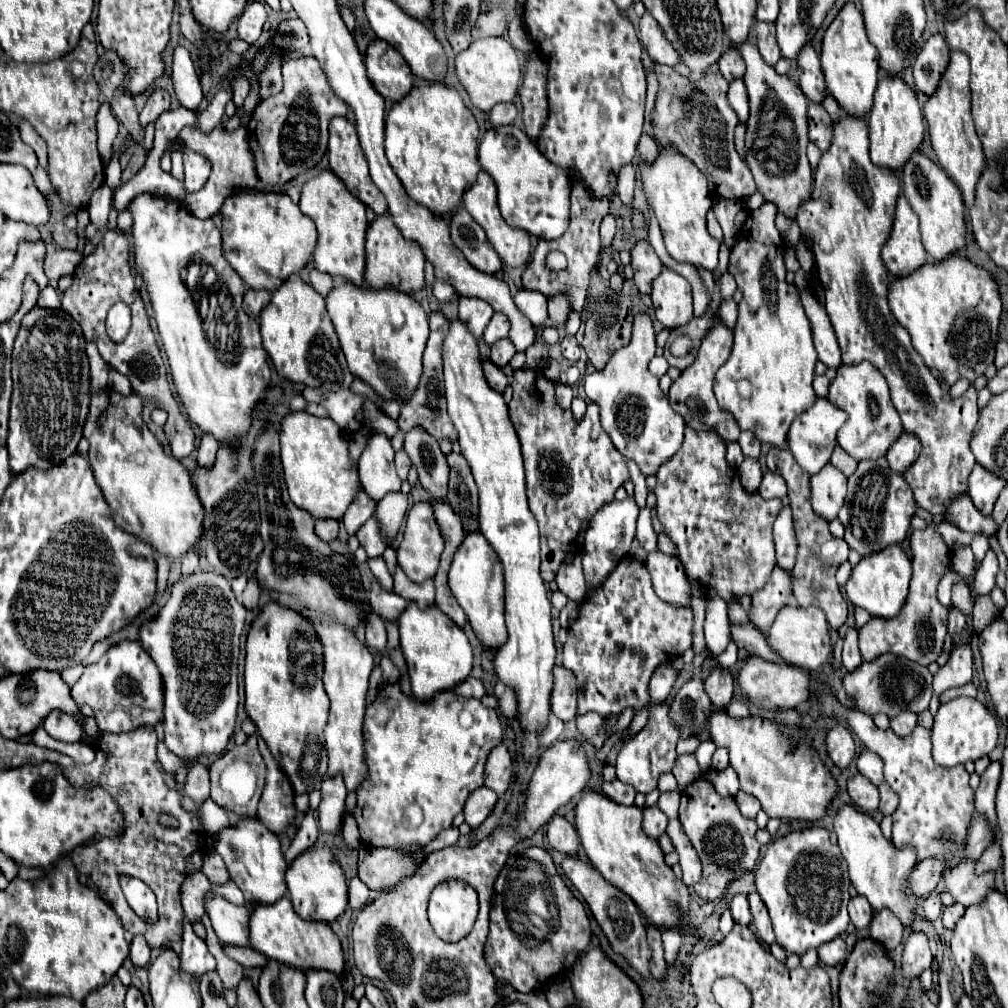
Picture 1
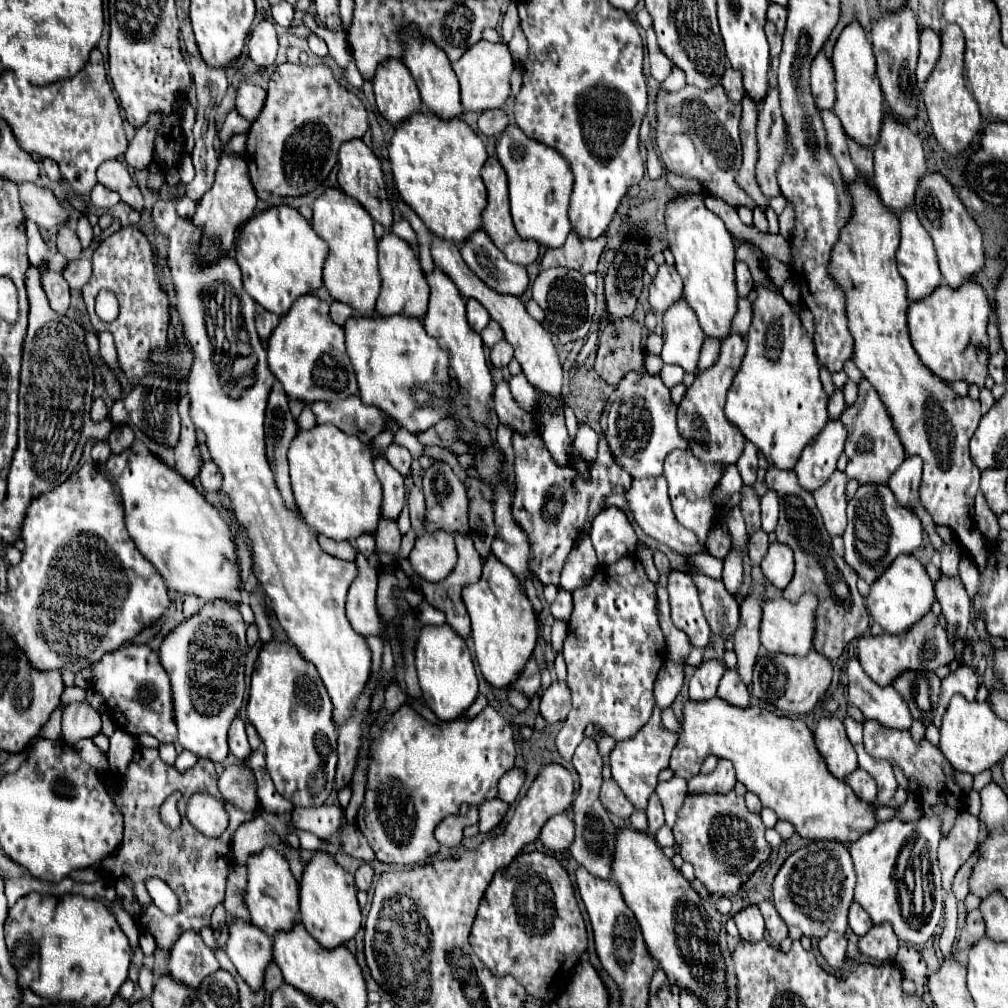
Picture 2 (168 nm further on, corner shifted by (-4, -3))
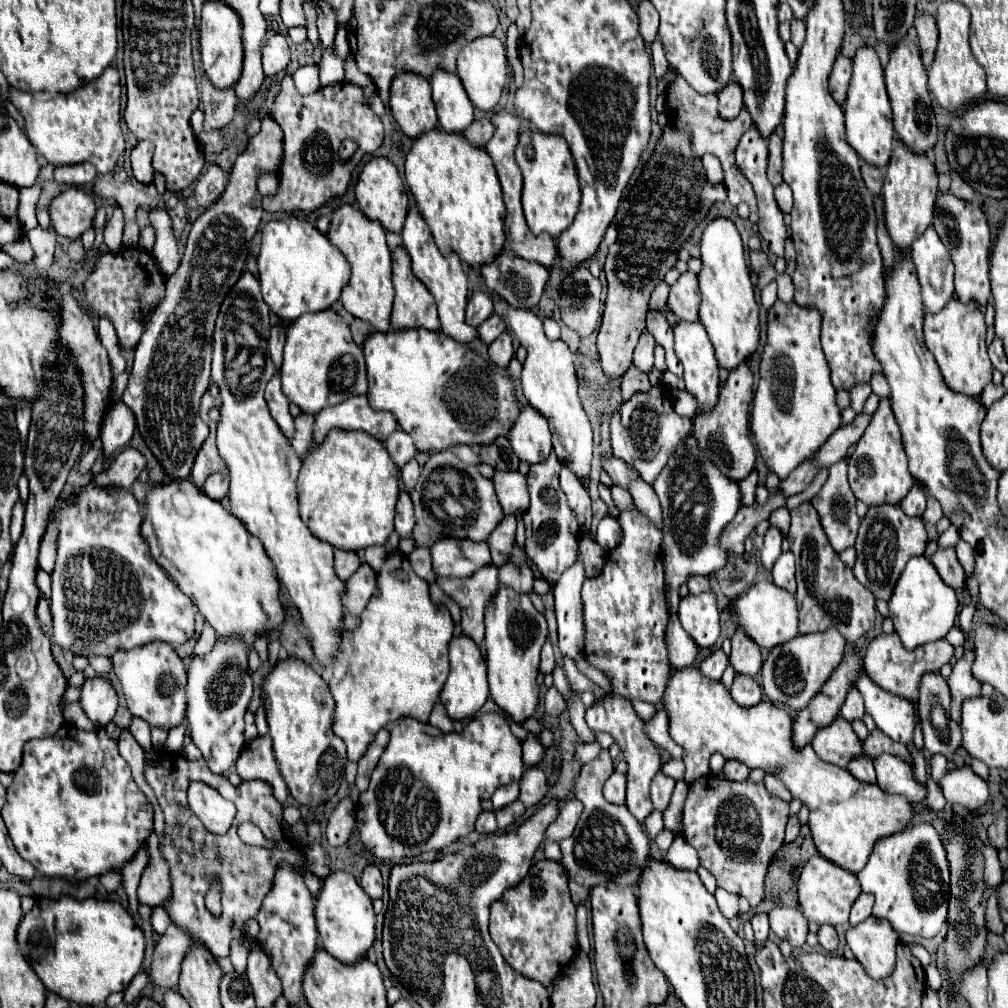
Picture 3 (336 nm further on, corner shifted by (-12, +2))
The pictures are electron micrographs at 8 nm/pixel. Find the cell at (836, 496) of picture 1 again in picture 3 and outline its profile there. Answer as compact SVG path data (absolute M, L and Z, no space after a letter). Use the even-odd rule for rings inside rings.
M839 460L831 466L829 478L823 484L823 488L819 490L819 494L811 500L813 508L819 512L819 520L823 524L823 530L825 530L831 546L835 548L835 552L843 552L855 544L855 536L859 532L859 516L855 512L855 502L857 502L857 498L853 496L849 482L847 482L847 462Z

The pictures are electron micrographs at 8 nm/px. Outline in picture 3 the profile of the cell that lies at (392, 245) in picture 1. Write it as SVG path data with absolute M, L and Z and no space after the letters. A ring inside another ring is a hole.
M403 246L393 250L393 286L395 302L391 314L393 330L427 328L437 332L439 318L431 292L425 284L411 272L411 260Z

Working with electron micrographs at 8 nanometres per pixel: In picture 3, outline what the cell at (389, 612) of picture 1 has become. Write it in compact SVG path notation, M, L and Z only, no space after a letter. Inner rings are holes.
M441 702L435 704L435 708L433 708L431 716L429 716L429 724L437 726L437 728L443 730L443 732L451 732L451 730L453 730L453 720L447 716L445 706L443 706Z

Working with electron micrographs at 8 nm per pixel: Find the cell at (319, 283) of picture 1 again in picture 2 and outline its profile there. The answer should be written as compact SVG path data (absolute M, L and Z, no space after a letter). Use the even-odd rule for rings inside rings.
M331 301L331 317L333 317L339 325L343 325L345 319L349 319L349 317L353 317L353 315L355 315L355 309L343 305L341 301Z

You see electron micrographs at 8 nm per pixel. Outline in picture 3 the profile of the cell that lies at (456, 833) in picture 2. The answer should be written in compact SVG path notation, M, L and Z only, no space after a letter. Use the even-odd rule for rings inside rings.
M519 782L509 784L509 786L503 786L503 788L499 788L499 790L493 794L493 806L499 810L501 806L507 806L507 804L515 802L517 796L519 796Z

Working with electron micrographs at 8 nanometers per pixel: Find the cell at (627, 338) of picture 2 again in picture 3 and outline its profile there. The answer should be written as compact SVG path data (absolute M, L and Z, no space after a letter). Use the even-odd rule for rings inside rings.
M631 366L627 370L627 374L621 380L621 392L623 392L623 400L629 400L635 392L649 392L651 384L649 378L645 374L641 374L635 366Z

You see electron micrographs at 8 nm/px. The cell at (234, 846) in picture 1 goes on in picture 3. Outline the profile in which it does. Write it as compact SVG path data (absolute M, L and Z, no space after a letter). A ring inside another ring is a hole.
M287 864L279 868L275 876L275 884L271 892L265 896L261 910L257 914L257 922L261 926L261 932L257 936L257 942L265 950L265 954L271 960L273 970L277 972L279 980L283 982L283 994L291 1006L301 1004L303 1000L303 976L305 968L311 964L317 952L317 926L315 926L315 898L307 890L303 878L299 872L293 872Z

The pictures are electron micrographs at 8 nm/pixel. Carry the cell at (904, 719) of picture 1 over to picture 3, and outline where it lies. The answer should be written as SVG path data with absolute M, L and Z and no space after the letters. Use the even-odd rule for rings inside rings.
M867 674L859 678L857 690L865 700L867 714L873 716L879 730L883 730L889 738L901 744L913 740L917 708L909 700L879 688L875 682L869 680Z

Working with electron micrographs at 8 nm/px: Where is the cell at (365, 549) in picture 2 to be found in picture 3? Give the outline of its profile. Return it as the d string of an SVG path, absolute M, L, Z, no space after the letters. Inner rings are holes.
M371 546L371 548L367 548L365 552L365 562L375 570L375 574L379 572L379 568L381 568L381 564L383 564L383 560L385 560L385 550L383 550L383 546Z

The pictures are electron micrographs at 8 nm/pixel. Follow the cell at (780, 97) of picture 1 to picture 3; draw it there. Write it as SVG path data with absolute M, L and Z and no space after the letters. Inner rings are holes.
M775 132L769 138L769 168L767 168L767 178L773 186L779 186L783 182L781 178L781 138Z

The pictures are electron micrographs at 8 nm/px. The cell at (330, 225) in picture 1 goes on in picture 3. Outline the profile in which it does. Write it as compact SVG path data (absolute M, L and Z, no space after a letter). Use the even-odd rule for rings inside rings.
M343 204L333 212L327 238L341 250L341 254L347 258L351 266L351 280L341 294L345 310L355 318L369 322L375 332L387 332L391 326L389 316L395 292L391 284L391 252L385 242L383 226L379 226L379 222L371 222L369 218L365 218L363 212L359 212L359 208Z

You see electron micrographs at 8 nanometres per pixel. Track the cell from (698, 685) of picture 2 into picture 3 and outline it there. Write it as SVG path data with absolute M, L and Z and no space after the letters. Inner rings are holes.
M719 648L719 650L711 652L711 654L699 664L699 668L701 668L701 672L703 672L707 678L711 678L711 680L721 680L727 664L729 664L729 656Z

